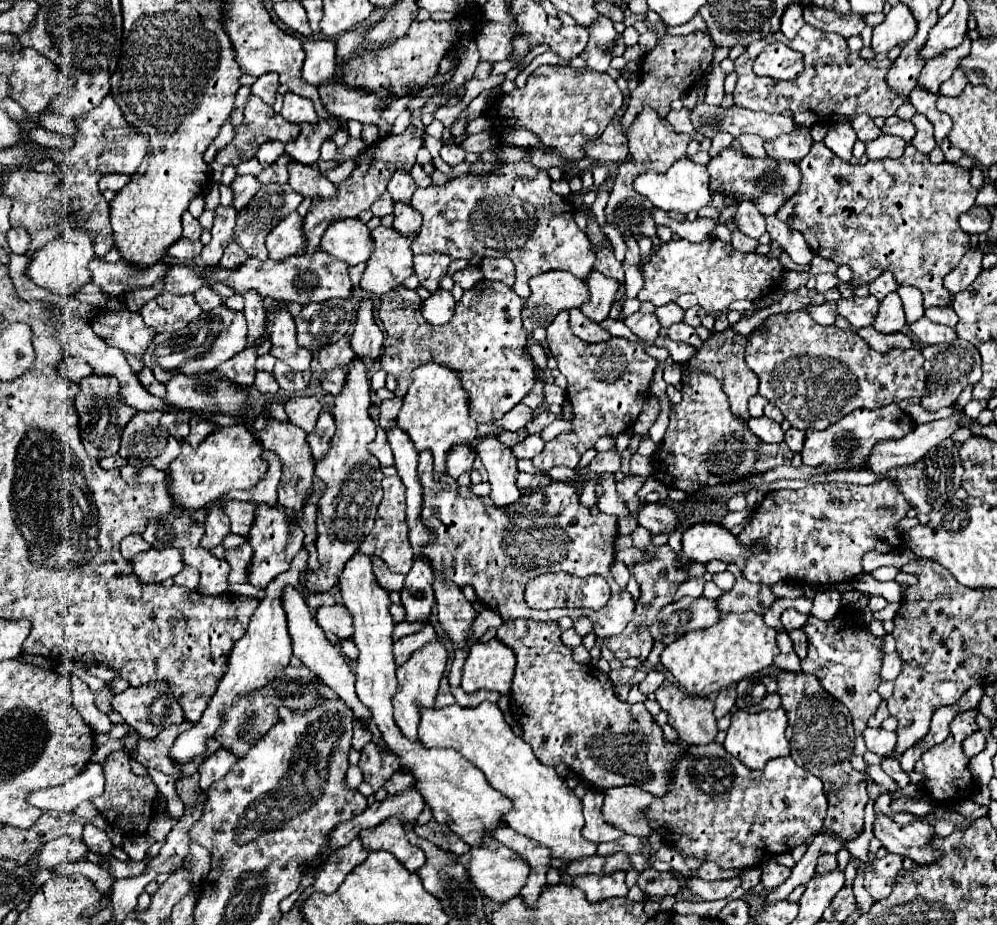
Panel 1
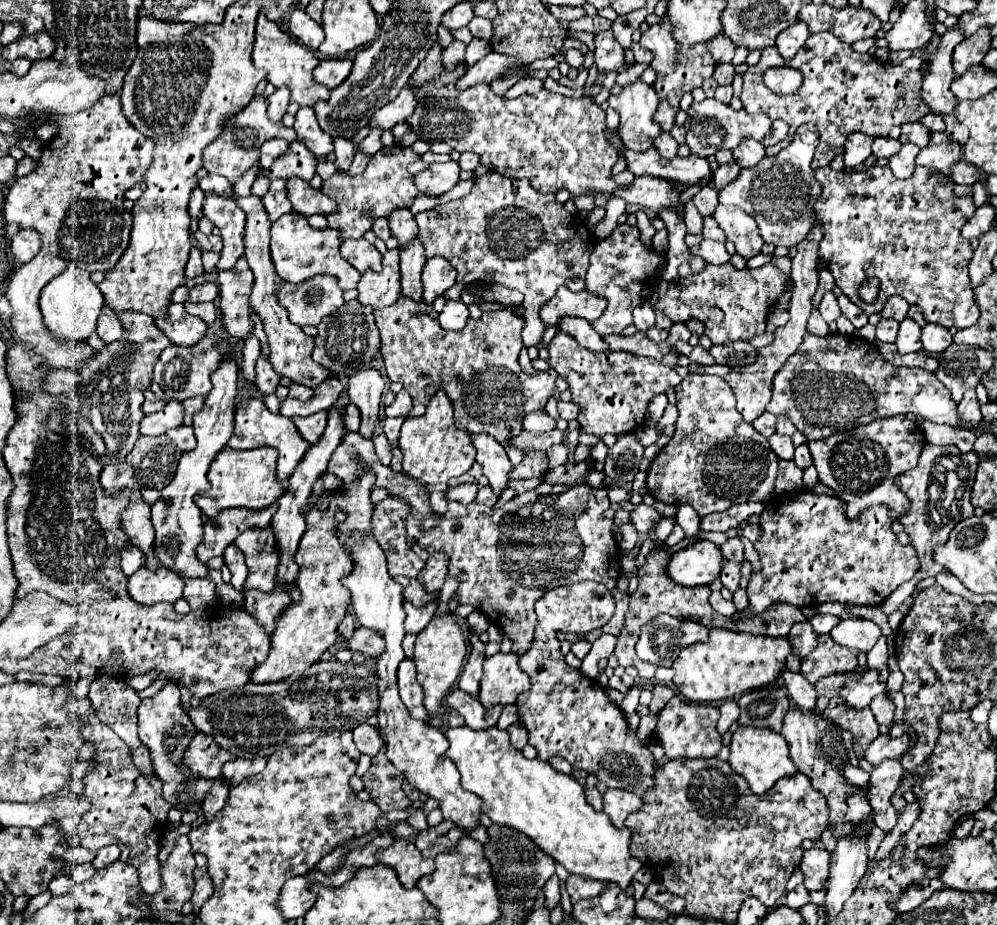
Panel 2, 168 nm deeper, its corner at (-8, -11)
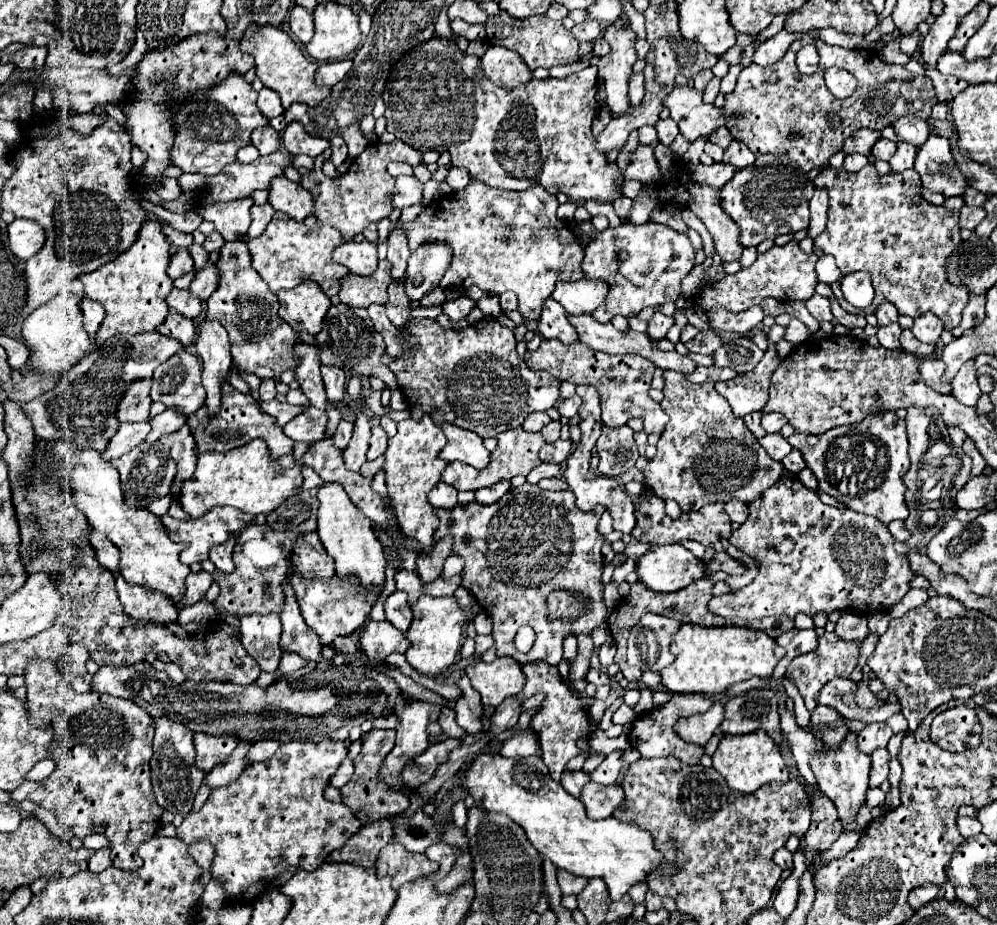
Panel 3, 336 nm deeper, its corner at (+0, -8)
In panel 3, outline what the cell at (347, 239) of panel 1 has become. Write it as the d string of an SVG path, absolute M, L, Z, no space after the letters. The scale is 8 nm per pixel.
M343 242L335 252L333 260L343 264L351 274L369 276L377 268L377 244L371 242Z

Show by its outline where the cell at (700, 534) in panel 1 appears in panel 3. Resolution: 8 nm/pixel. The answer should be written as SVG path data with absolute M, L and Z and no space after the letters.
M681 544L655 546L643 554L637 564L637 578L653 592L677 592L689 586L693 580L703 578L705 564L697 560Z

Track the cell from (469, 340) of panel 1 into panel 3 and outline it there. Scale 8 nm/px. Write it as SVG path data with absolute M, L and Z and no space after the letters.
M373 304L367 312L375 330L385 338L385 352L397 356L389 368L397 376L413 420L427 414L439 426L447 420L487 438L519 428L527 414L553 408L561 396L561 382L547 372L527 368L527 364L517 356L517 340L513 332L493 318L483 318L461 330L445 330L435 320L409 320L409 330L405 334L419 340L419 350L409 354L407 350L401 350L397 340L401 330L389 322L385 308L381 304Z

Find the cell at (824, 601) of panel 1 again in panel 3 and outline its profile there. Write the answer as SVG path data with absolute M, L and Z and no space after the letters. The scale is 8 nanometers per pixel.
M843 612L835 624L835 632L843 640L865 640L869 630L867 630L867 616L859 612Z

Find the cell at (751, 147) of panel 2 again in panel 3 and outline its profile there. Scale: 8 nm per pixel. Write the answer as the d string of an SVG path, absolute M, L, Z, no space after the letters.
M723 126L723 128L717 128L717 130L715 130L715 132L709 136L709 140L711 140L713 144L721 146L721 148L727 148L727 146L729 146L729 142L731 142L733 138L731 138L729 130Z

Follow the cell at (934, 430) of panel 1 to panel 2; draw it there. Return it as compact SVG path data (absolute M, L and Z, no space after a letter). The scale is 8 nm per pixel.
M967 391L957 405L959 409L959 429L975 429L981 423L981 411L979 411L979 401L975 397L975 391Z

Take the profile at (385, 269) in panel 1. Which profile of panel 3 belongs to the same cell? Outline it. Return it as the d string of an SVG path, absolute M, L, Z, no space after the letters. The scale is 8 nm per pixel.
M381 260L377 270L371 276L357 276L347 274L341 280L339 300L351 308L369 308L371 304L385 304L387 302L387 286L391 284L389 278L391 262Z

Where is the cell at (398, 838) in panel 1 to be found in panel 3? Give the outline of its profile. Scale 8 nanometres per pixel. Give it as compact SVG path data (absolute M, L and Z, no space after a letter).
M389 842L377 856L375 862L377 876L391 876L393 888L397 890L399 886L407 882L415 882L419 878L427 878L439 870L439 864L427 860L425 854L413 854L407 852L399 842Z

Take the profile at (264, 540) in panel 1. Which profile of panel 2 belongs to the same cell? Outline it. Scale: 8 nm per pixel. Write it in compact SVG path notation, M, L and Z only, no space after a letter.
M275 585L275 591L271 595L255 589L247 589L243 595L247 613L253 615L267 633L275 629L275 617L281 615L281 611L287 607L287 601L291 601L283 585Z

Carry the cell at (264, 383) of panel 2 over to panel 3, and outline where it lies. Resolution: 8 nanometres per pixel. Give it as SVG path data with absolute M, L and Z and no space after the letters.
M263 380L263 382L261 382L261 388L259 388L259 392L261 392L261 400L263 400L263 402L269 402L269 400L273 400L273 398L277 396L275 382L273 382L273 380Z

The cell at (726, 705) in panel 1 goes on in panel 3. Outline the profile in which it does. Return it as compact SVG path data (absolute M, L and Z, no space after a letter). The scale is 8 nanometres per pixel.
M715 702L713 708L707 710L705 714L695 714L679 720L679 724L675 726L675 734L679 734L679 738L687 740L689 744L703 746L713 736L713 730L721 724L721 720L723 720L723 704Z

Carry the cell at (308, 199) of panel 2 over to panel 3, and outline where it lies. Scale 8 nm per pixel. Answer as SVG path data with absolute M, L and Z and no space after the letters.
M285 176L271 180L269 204L297 222L303 222L313 212L311 192L307 192L301 184L287 180Z

